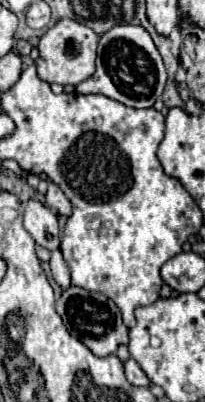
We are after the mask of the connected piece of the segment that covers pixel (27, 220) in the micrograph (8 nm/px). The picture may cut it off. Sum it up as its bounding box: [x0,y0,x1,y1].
[24,200,60,251]

